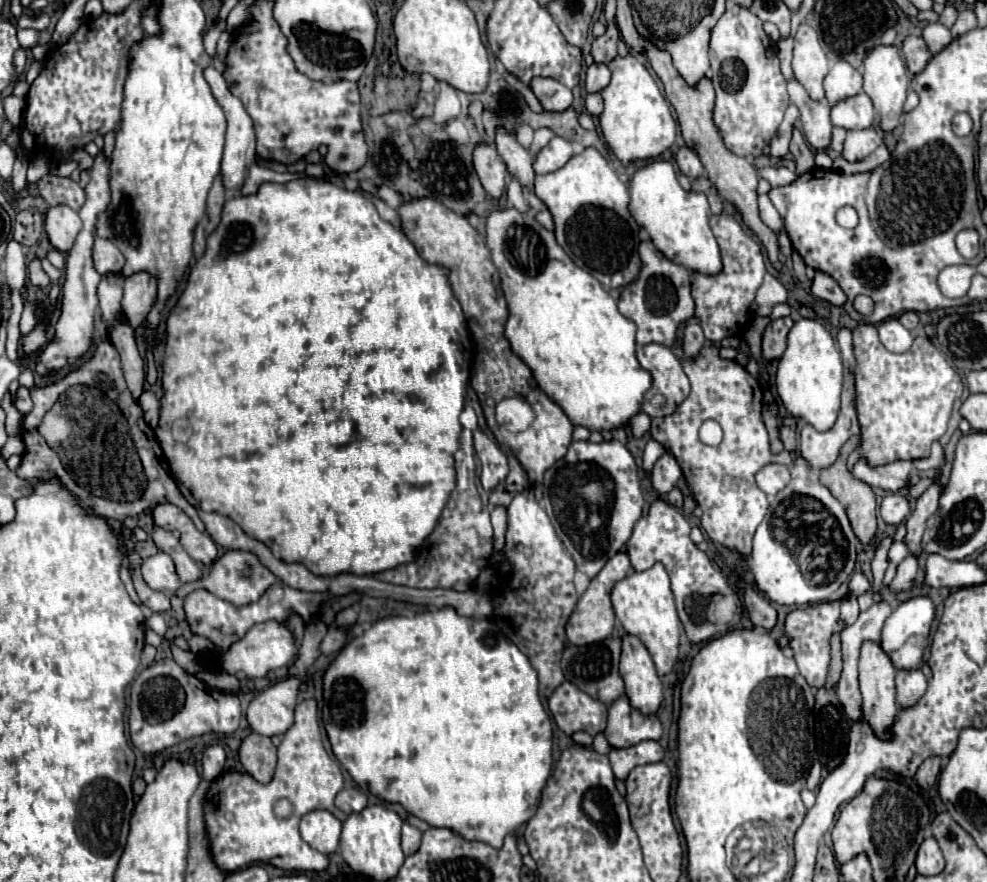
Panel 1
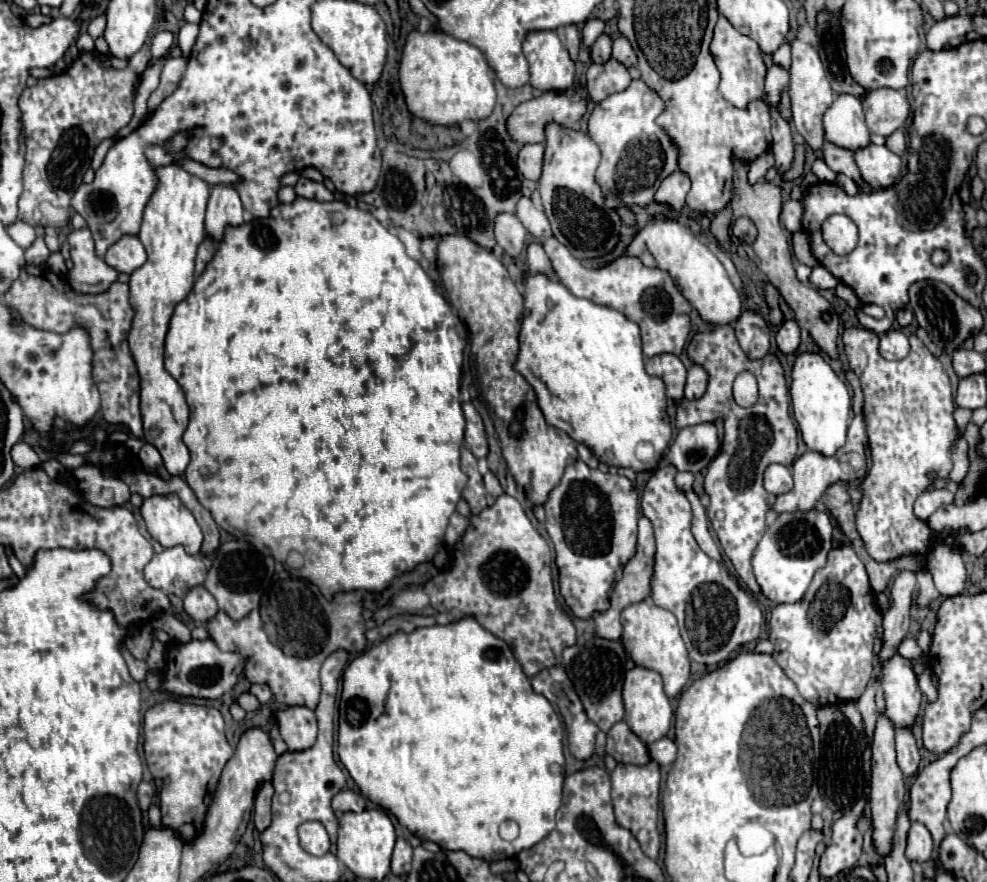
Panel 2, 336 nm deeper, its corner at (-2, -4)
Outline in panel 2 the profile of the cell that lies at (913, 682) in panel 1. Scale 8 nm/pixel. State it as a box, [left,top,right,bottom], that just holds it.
[895,730,921,778]

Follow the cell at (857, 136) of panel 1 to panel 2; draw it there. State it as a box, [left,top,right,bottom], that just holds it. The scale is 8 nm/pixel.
[855,144,901,190]

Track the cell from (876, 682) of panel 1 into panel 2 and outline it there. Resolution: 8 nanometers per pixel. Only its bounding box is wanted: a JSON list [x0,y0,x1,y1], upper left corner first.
[869,714,905,856]

